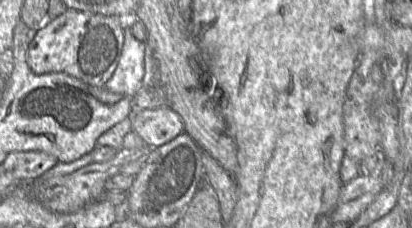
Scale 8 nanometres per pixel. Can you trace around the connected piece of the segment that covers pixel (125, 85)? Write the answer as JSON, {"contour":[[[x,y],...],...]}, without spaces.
{"contour":[[[125,22],[124,42],[122,46],[121,55],[114,73],[112,74],[111,78],[106,82],[104,87],[112,93],[133,97],[136,94],[136,92],[140,89],[142,84],[142,79],[144,76],[144,56],[145,56],[145,42],[137,40],[132,35],[130,31],[130,27],[126,26],[126,22]]]}

